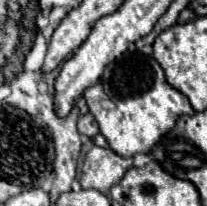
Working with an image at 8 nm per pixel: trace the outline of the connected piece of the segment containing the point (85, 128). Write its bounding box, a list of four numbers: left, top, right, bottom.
[78,112,100,136]

